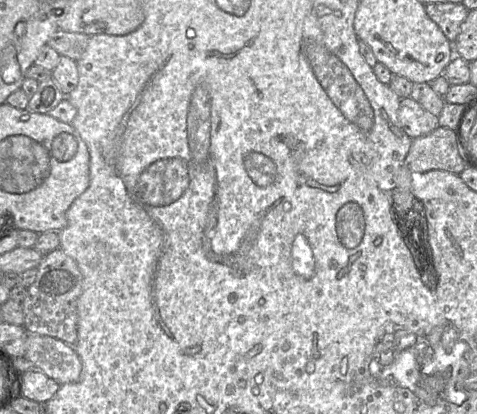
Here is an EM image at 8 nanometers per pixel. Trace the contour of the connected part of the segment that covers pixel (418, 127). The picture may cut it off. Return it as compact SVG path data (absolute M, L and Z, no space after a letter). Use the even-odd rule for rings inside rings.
M410 96L401 98L398 118L411 138L426 135L439 127L438 116L428 112Z

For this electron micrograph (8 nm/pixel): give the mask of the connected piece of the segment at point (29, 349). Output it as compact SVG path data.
M28 333L23 357L60 386L79 380L81 361L74 347L59 339Z

